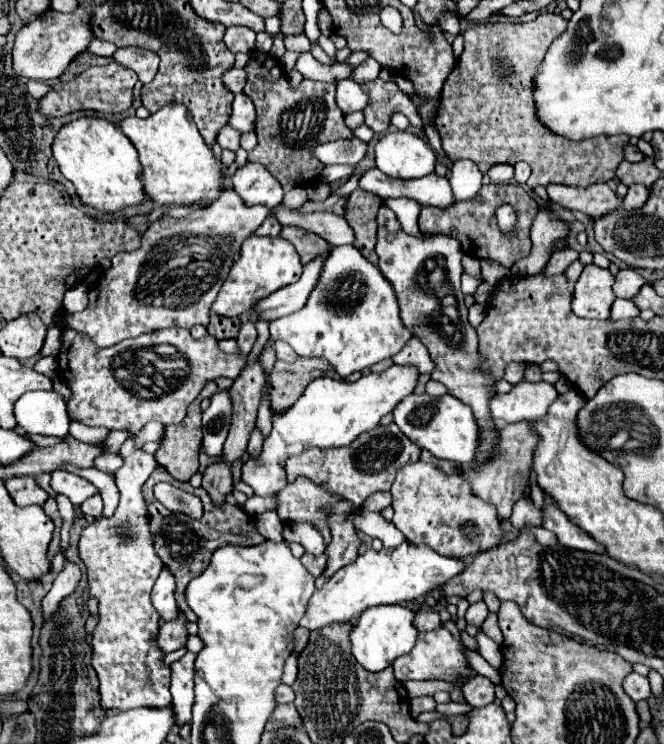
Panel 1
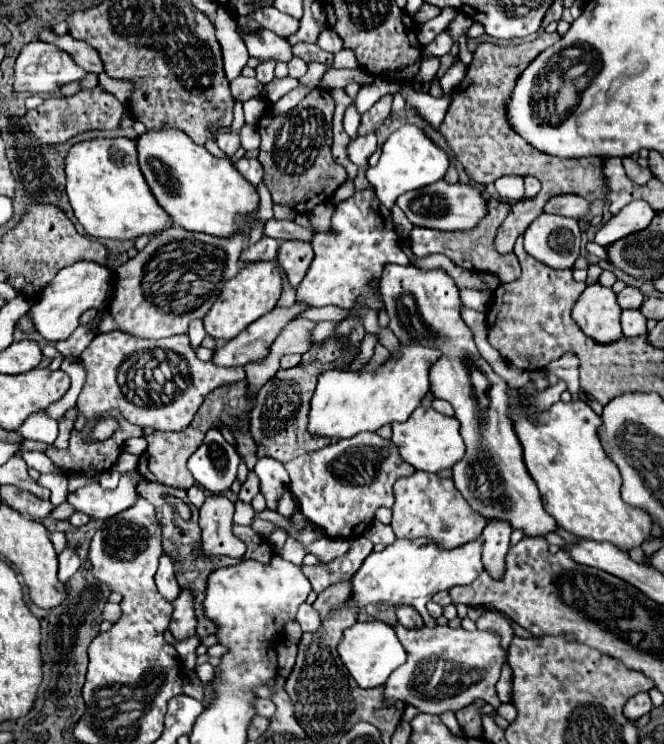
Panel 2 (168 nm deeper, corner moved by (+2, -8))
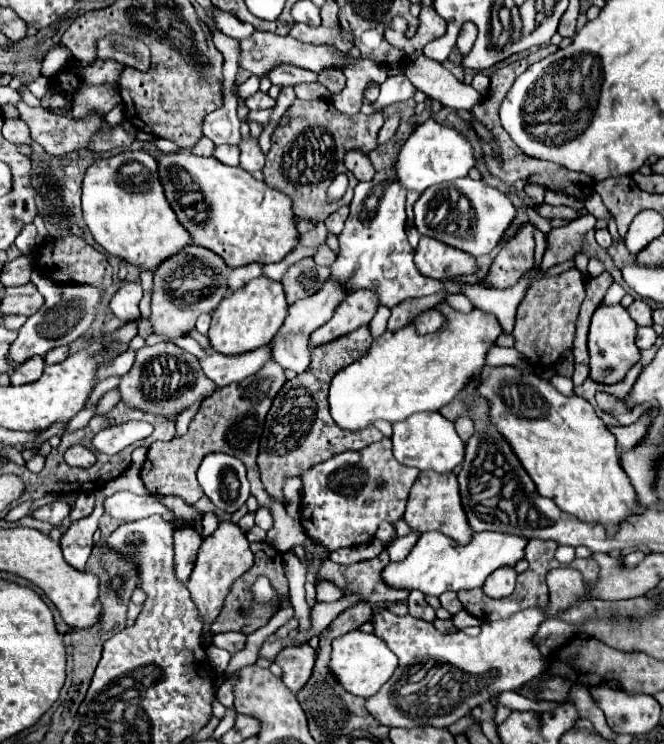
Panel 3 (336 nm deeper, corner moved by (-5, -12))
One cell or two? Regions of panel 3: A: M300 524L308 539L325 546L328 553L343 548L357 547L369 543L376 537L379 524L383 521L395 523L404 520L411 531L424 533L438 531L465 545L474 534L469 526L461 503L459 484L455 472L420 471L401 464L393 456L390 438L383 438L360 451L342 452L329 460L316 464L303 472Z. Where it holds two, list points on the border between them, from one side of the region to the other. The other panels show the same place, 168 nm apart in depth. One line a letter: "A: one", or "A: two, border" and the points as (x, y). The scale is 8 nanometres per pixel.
A: two, border (420, 471), (410, 487), (402, 518)

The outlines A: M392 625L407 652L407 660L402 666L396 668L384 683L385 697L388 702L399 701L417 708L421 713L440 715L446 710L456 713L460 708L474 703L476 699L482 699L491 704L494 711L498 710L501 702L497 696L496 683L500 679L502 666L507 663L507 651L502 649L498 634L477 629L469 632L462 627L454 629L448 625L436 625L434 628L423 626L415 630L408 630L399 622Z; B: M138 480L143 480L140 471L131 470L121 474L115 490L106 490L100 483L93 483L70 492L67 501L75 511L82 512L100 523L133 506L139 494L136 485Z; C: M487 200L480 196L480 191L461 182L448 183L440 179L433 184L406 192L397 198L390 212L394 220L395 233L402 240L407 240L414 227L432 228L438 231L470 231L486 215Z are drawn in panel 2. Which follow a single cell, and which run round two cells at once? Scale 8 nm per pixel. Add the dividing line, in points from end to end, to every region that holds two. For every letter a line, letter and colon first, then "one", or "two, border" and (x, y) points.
A: one
B: one
C: two, border (397, 203), (399, 209), (414, 226)

